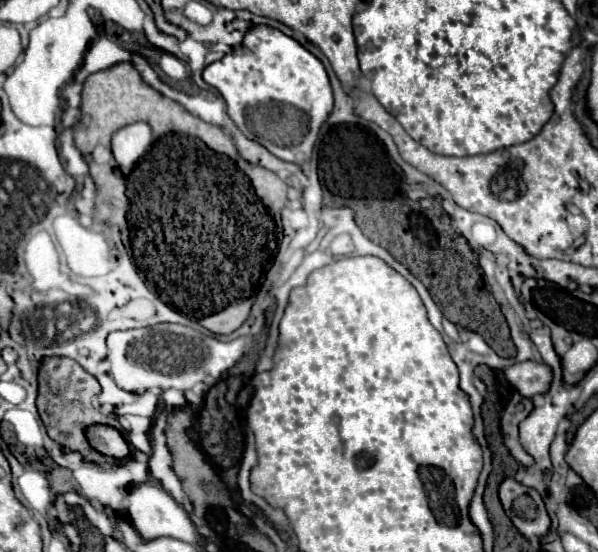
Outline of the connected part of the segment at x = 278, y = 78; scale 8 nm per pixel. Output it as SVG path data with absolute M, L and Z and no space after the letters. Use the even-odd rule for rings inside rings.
M266 24L252 26L246 32L240 46L236 46L222 60L206 66L204 80L224 96L230 118L236 122L236 126L248 138L258 140L274 156L278 156L286 162L294 162L294 164L302 164L310 158L318 130L324 124L324 120L328 118L332 104L334 104L332 86L330 86L328 74L324 70L324 64L312 52L308 52L298 40L294 40L294 38L286 36L284 32L280 32L278 28L272 28Z

